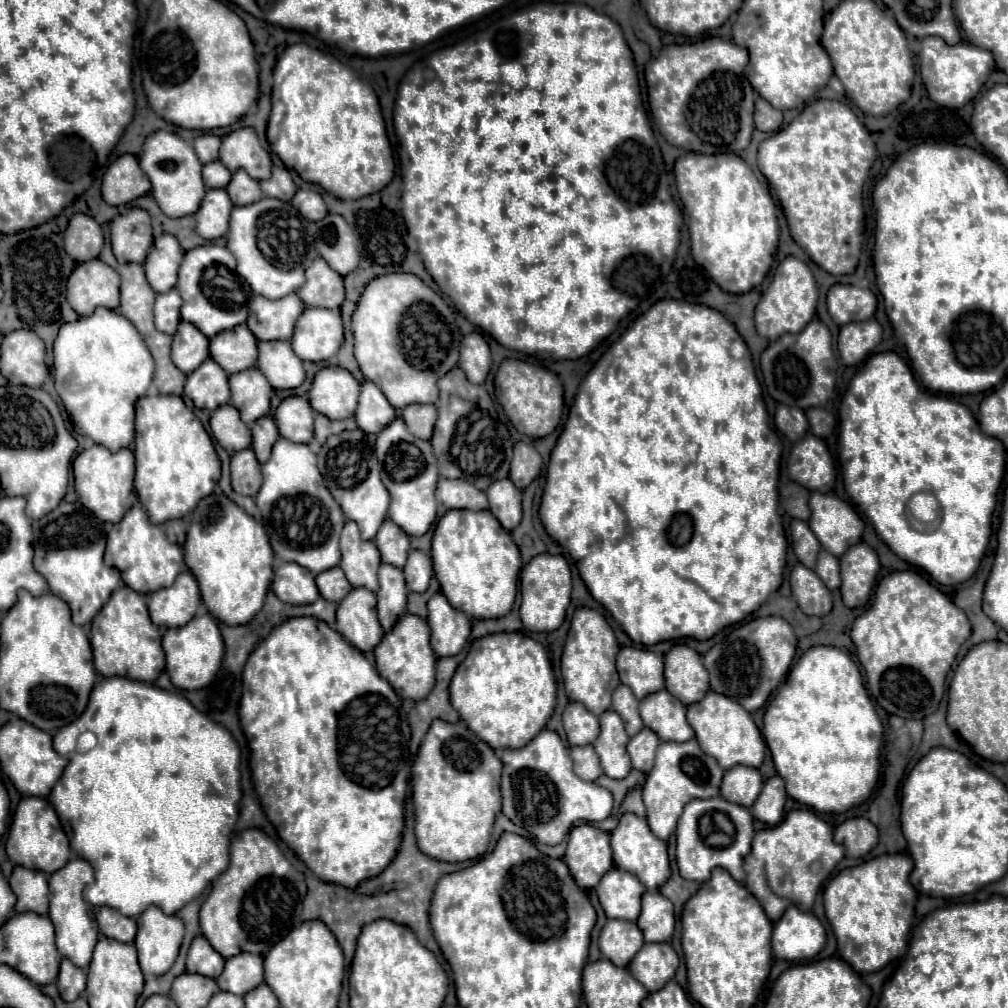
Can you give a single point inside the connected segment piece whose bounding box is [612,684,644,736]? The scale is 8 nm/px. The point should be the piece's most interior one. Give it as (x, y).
(624, 702)

